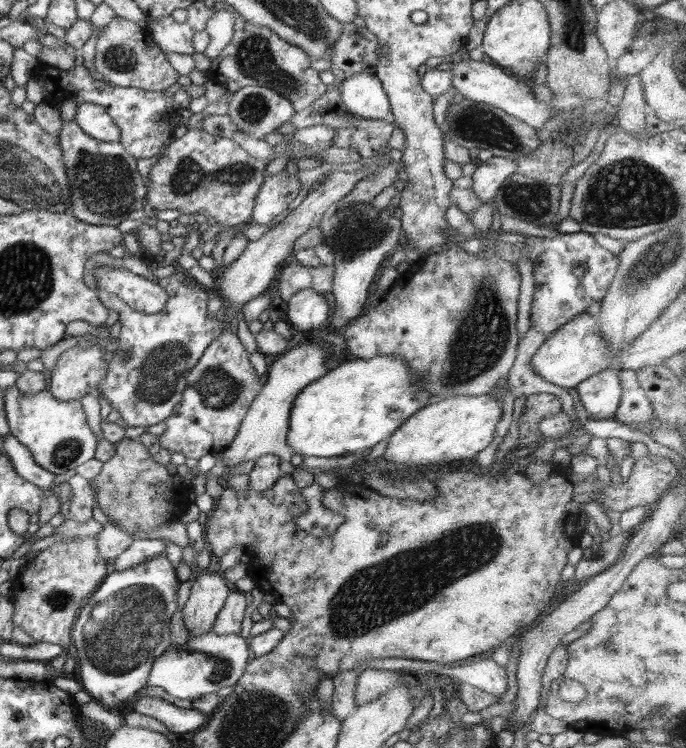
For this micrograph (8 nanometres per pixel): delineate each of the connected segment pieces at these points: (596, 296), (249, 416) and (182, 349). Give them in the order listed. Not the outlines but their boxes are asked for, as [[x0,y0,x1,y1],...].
[[524,232,619,337],[222,342,334,479],[84,252,224,426]]

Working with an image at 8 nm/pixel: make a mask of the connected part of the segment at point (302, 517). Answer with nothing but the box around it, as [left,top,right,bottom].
[292,483,344,537]

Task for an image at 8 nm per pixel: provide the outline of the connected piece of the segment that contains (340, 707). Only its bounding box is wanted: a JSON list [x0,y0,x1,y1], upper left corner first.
[331,669,358,722]

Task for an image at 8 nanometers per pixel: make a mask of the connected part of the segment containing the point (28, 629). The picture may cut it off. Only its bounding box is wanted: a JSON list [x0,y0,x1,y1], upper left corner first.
[12,536,110,650]

